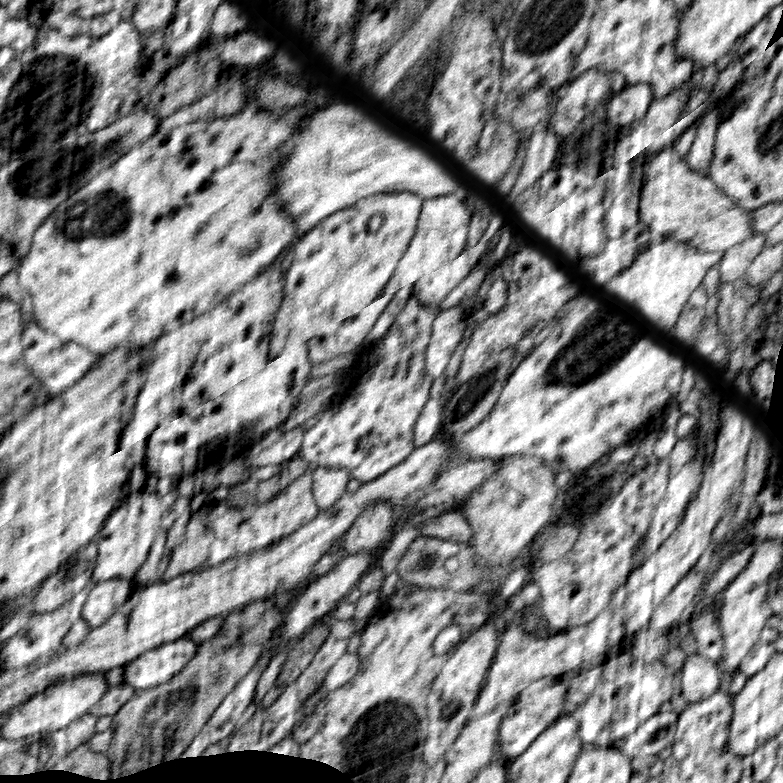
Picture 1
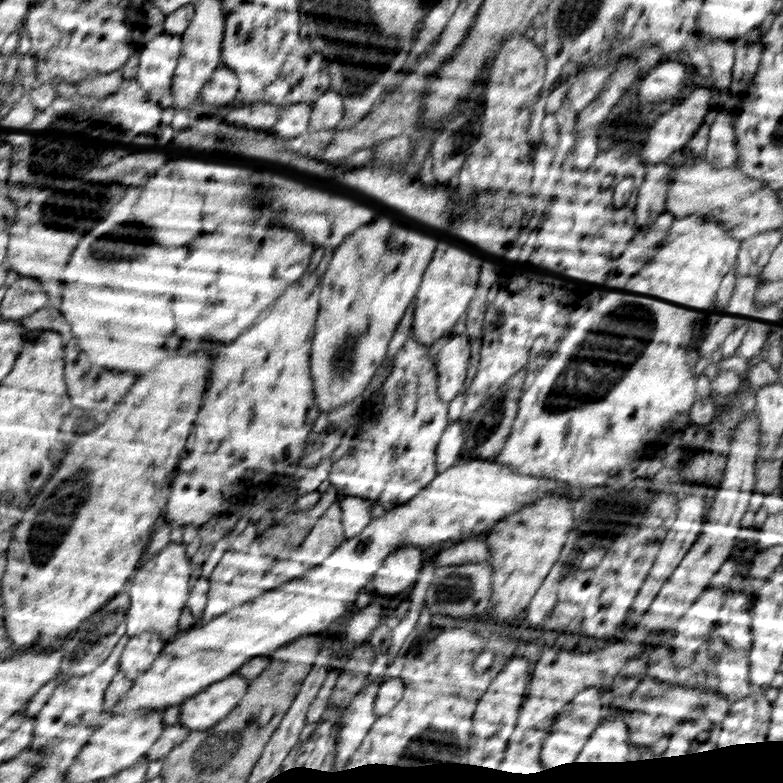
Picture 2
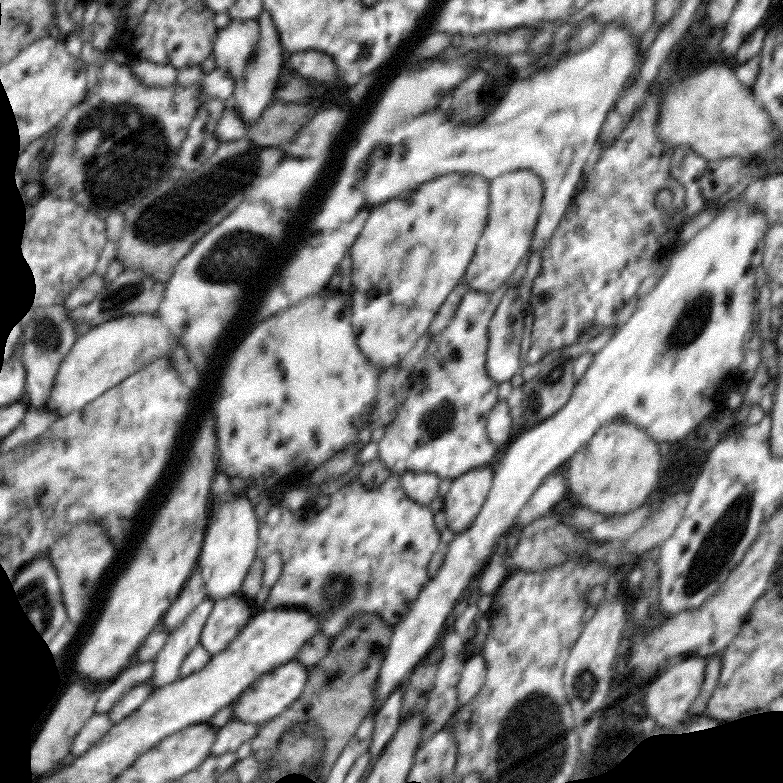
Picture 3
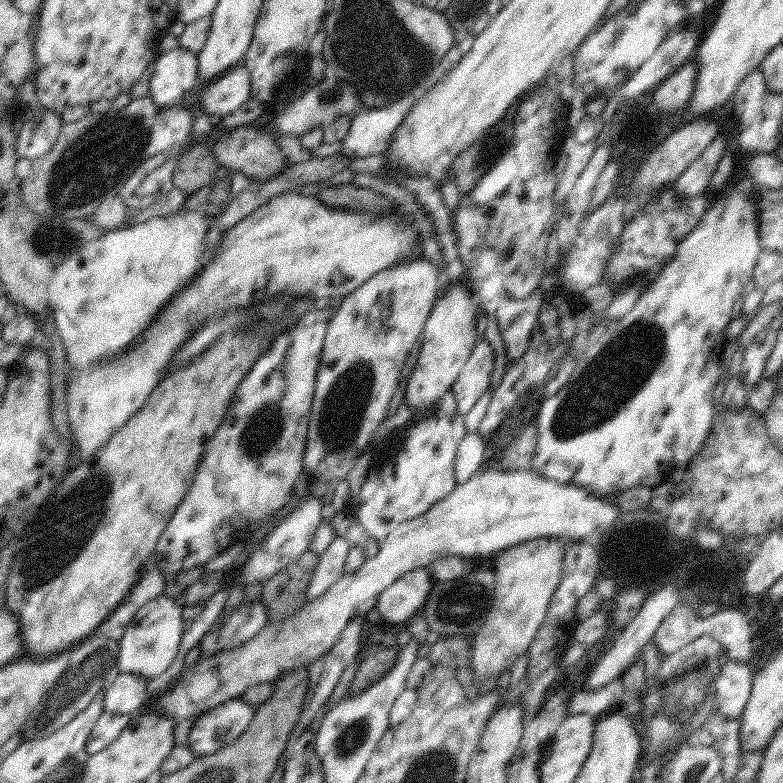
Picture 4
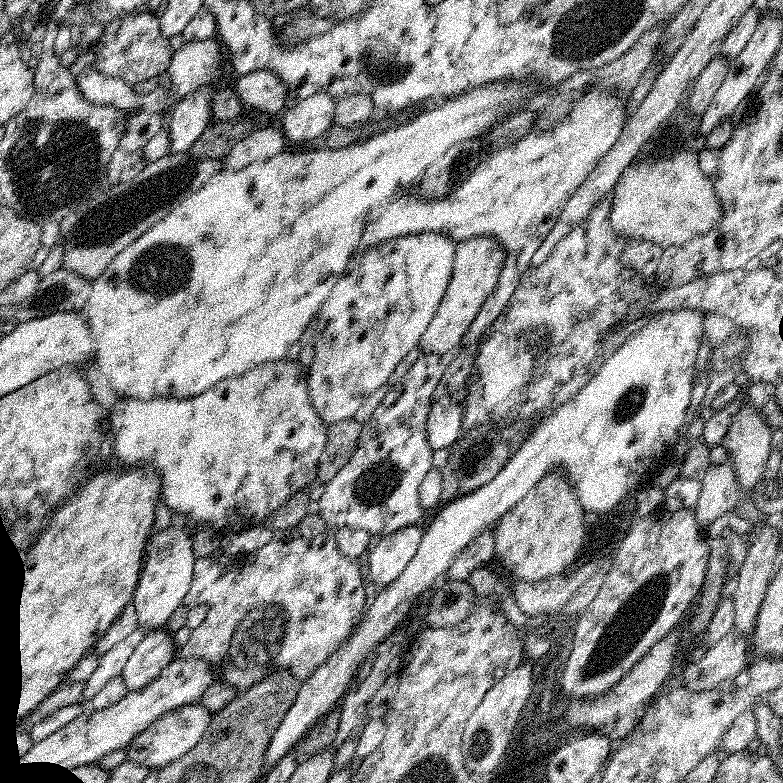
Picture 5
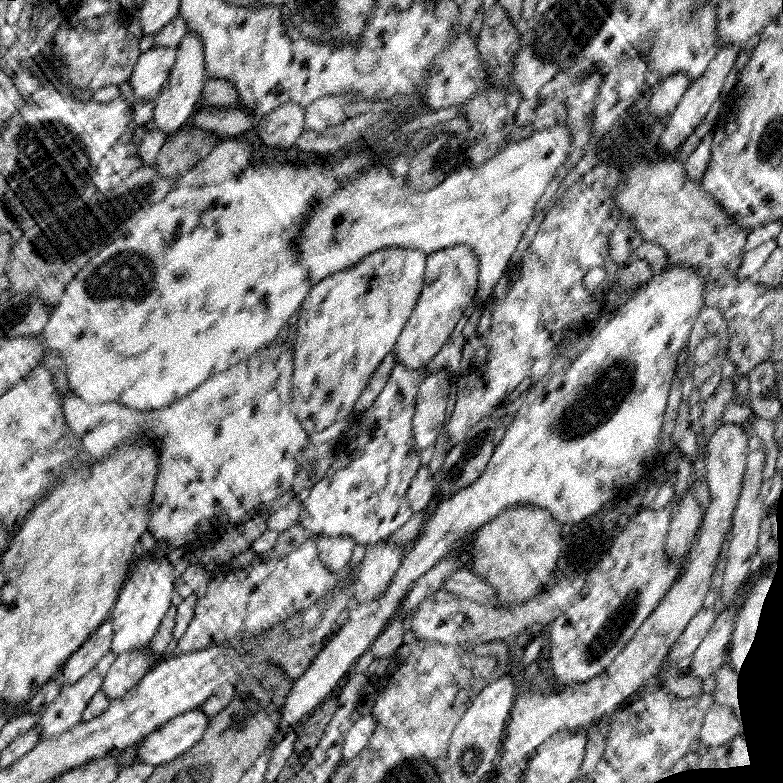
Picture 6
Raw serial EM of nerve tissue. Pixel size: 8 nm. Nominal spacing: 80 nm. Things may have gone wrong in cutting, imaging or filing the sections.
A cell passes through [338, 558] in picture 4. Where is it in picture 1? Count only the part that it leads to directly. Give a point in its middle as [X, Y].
[225, 533]

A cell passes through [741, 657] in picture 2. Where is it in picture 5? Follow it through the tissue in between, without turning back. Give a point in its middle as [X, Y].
[744, 731]

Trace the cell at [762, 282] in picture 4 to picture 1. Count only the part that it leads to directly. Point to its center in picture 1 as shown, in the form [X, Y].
[734, 262]

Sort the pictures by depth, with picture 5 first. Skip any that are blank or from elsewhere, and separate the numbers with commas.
5, 3, 6, 1, 2, 4

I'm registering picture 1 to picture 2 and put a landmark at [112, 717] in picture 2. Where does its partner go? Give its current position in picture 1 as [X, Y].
[68, 667]

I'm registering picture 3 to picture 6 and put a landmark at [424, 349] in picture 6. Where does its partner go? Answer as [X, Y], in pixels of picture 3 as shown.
[495, 279]

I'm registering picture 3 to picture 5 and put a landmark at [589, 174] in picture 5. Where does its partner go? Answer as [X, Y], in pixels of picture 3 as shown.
[619, 95]

